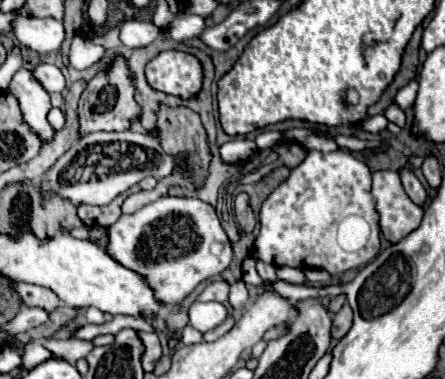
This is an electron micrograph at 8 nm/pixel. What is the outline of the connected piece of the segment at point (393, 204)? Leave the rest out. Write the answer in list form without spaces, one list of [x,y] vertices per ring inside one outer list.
[[[374,171],[372,191],[380,213],[380,229],[388,241],[398,243],[420,225],[422,207],[414,207],[408,199],[396,171]]]

